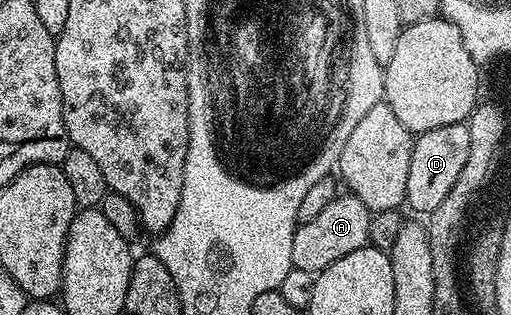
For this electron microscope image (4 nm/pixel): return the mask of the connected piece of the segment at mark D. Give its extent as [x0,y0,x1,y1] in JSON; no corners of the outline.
[405,122,471,216]

